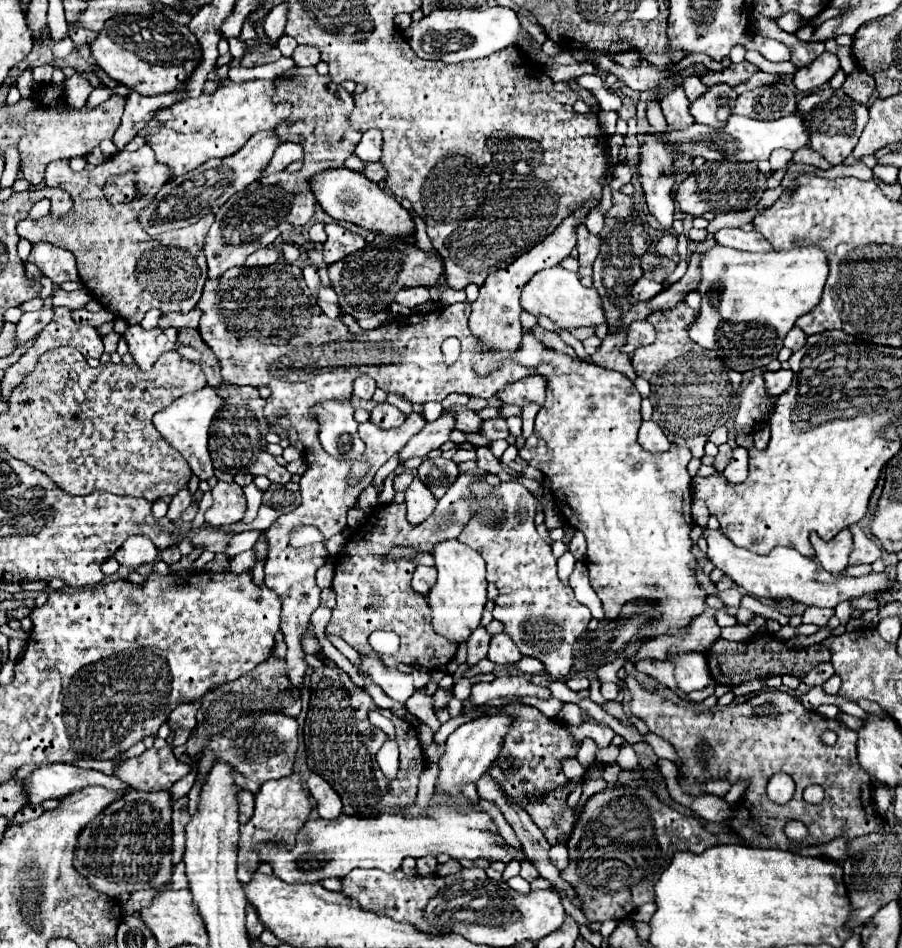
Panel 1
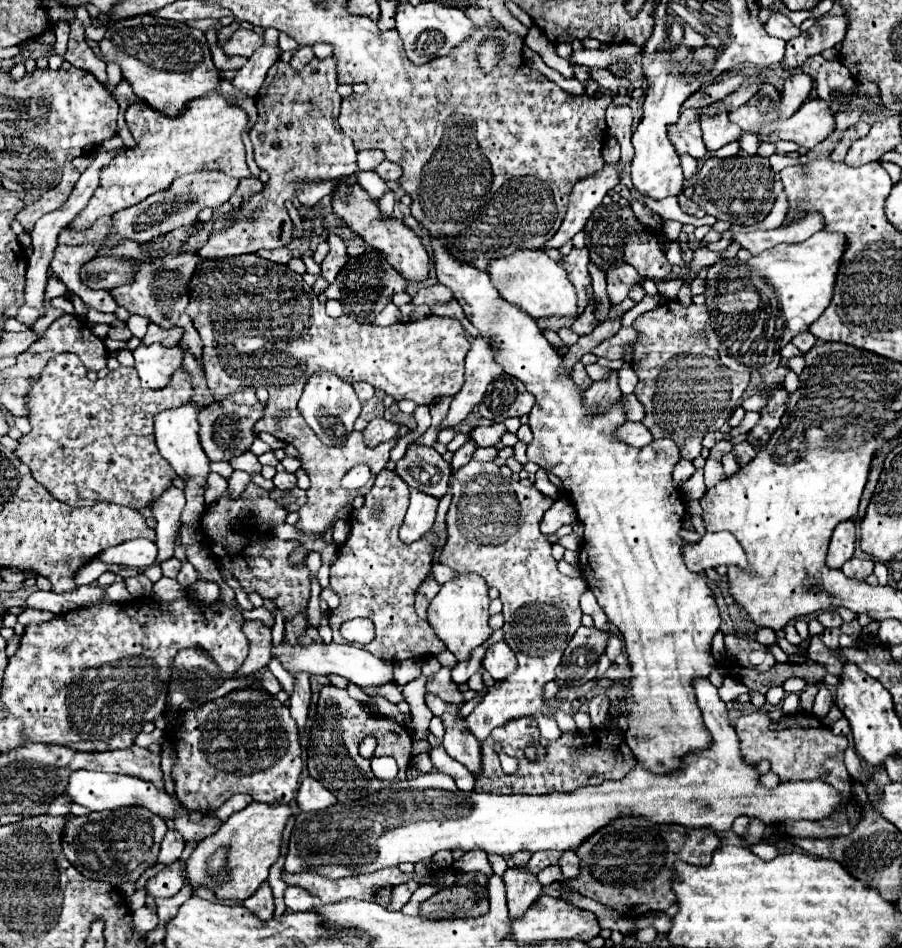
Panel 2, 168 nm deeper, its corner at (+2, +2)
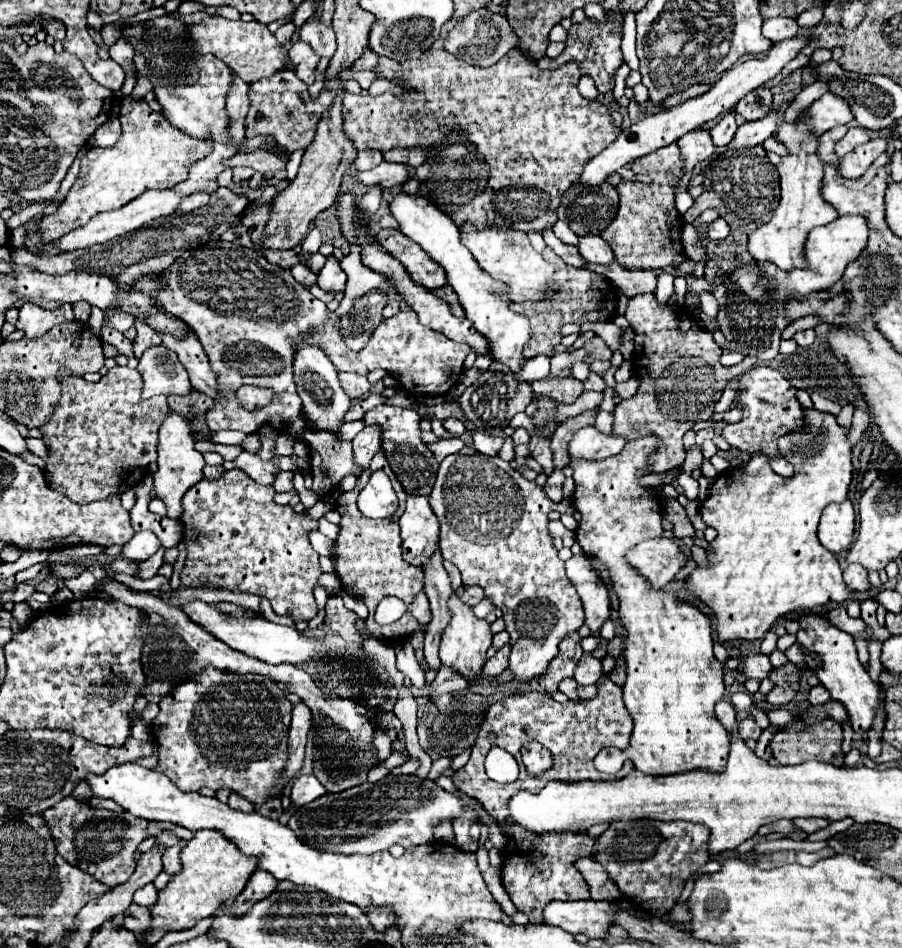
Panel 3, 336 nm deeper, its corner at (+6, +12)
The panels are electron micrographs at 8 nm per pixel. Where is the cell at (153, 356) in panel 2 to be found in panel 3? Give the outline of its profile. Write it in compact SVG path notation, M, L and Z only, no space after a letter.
M163 344L153 346L143 352L137 370L143 376L143 400L163 394L163 396L187 396L193 386L183 364L177 360L177 354L167 350Z

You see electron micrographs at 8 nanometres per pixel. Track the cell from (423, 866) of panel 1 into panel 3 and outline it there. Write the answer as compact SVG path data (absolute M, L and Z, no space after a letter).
M375 908L375 910L369 910L367 912L369 916L369 922L373 924L375 930L387 930L389 926L393 926L393 916L385 910L385 908Z

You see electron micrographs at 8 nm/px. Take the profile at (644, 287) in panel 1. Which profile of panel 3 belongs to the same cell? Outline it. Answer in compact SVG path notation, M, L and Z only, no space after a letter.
M587 236L587 238L579 238L579 246L577 246L579 254L593 264L609 264L615 256L613 250L609 248L607 242L603 242L599 236Z

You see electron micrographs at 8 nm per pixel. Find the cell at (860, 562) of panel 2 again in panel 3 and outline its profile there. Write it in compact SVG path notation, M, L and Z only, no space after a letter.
M849 564L847 570L843 572L843 580L849 586L849 590L857 590L857 592L865 592L871 588L869 580L867 580L867 570L859 564Z

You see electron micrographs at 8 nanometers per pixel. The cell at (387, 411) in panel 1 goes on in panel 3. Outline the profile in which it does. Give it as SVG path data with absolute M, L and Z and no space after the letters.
M365 426L353 440L353 460L361 470L369 468L371 458L381 450L381 430L377 426Z

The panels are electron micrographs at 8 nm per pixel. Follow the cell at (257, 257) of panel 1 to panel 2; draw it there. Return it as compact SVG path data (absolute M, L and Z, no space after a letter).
M287 246L285 248L275 248L275 250L261 250L261 252L257 252L257 256L267 258L267 260L277 262L277 264L287 264L291 260L291 250Z

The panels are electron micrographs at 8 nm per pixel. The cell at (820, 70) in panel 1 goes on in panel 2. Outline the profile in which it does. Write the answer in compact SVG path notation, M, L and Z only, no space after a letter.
M793 72L785 80L785 88L781 92L781 106L779 106L779 118L789 118L797 108L807 100L809 92L813 88L813 80L805 76L803 72Z

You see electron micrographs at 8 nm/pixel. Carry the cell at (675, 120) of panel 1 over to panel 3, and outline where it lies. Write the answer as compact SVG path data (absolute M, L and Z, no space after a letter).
M693 130L685 136L681 136L677 140L677 144L679 144L683 160L685 160L685 172L693 172L697 162L707 160L717 152L715 144L711 142L711 136L703 130Z

